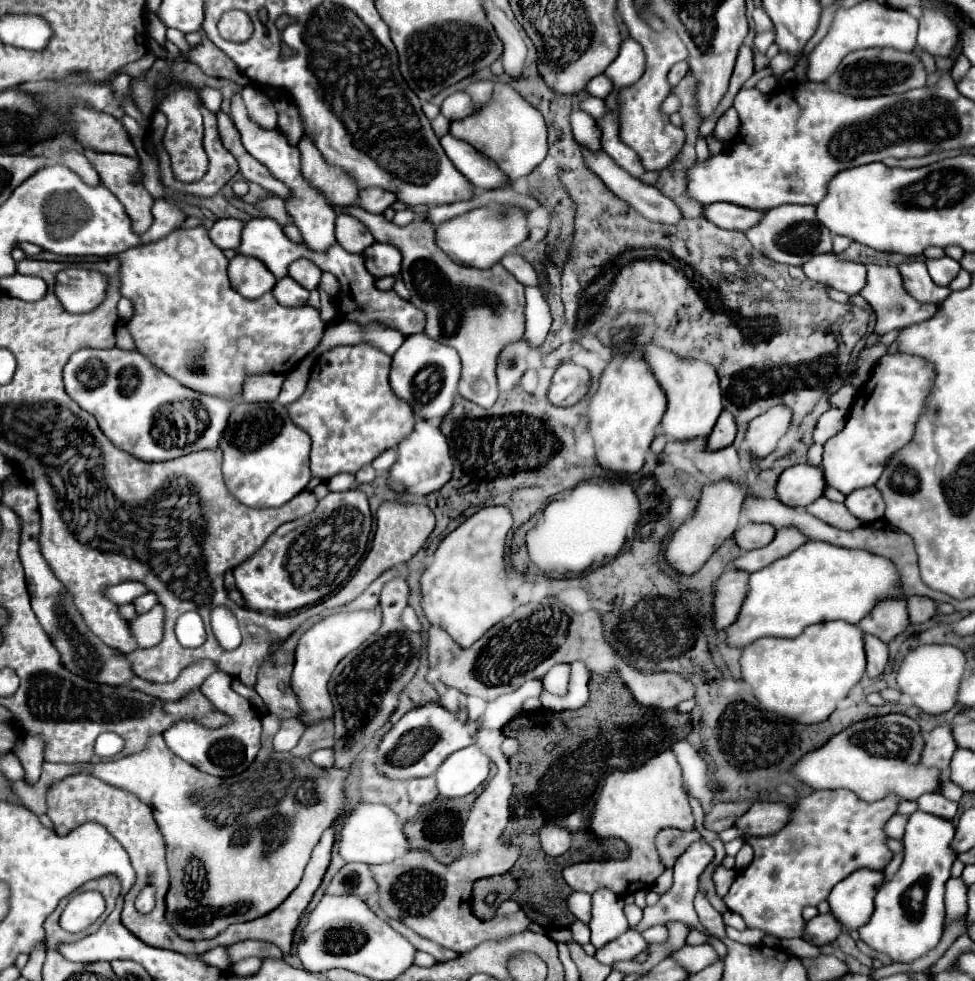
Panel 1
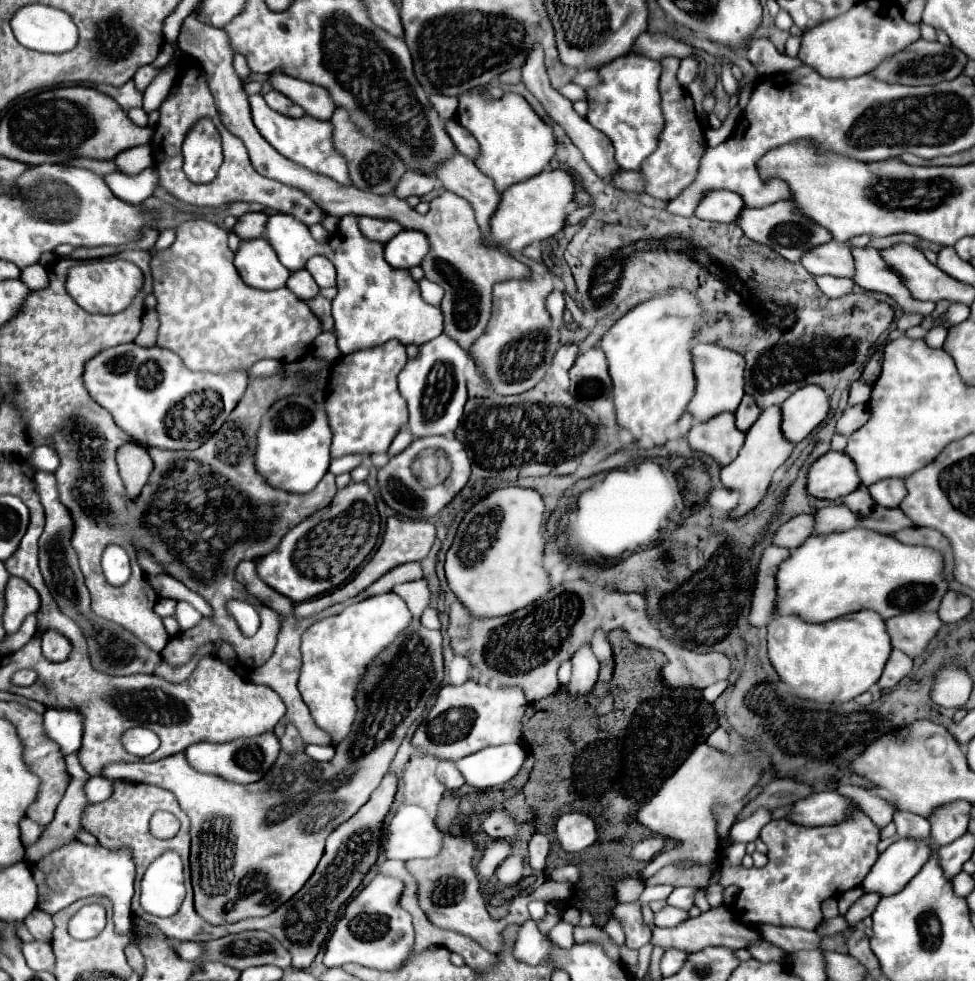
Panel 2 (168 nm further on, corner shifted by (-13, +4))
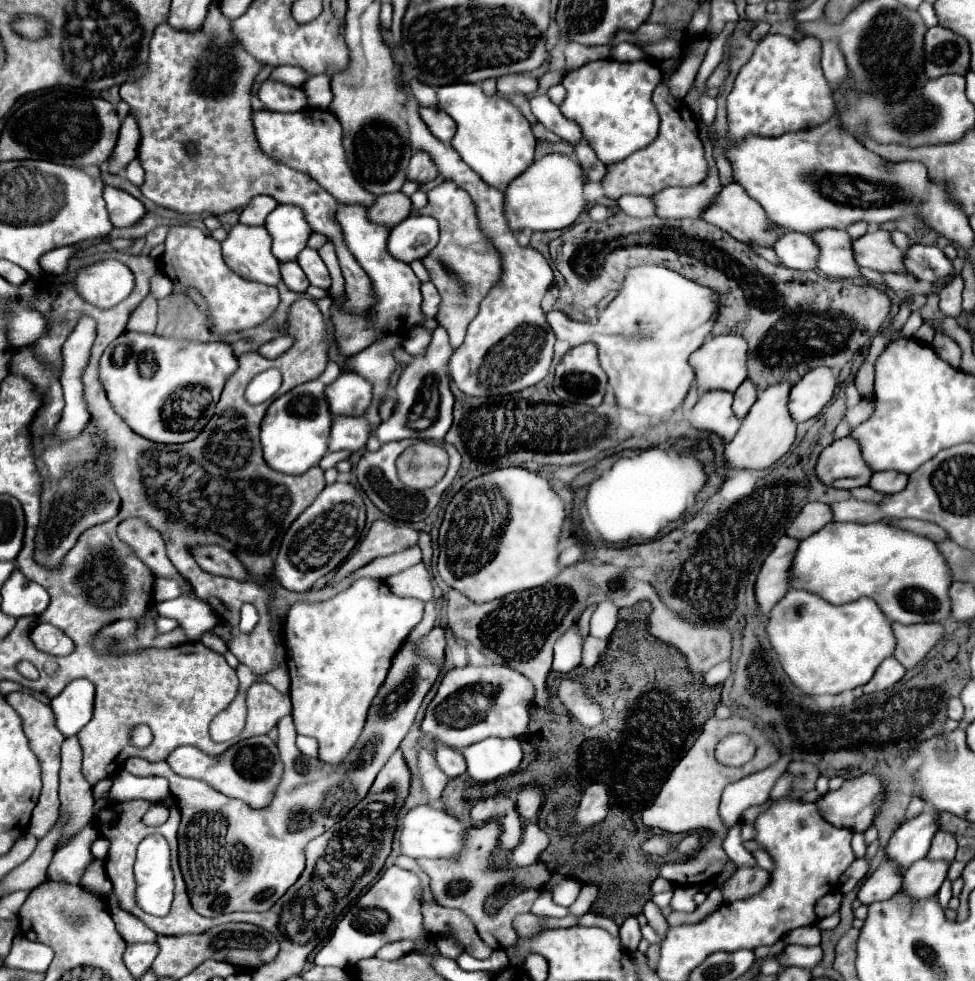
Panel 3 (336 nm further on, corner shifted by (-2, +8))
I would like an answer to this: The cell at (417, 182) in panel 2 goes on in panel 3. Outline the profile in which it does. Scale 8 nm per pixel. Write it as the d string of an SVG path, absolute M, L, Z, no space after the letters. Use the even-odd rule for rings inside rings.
M415 152L409 162L407 176L409 176L409 180L423 184L423 182L435 180L439 176L439 170L435 168L435 162L431 160L431 156L427 156L427 152Z

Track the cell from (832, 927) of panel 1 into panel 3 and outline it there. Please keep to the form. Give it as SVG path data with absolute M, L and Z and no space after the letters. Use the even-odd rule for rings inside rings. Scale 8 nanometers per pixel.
M885 860L861 886L857 898L863 904L873 904L877 900L889 900L903 886L903 872L891 860Z

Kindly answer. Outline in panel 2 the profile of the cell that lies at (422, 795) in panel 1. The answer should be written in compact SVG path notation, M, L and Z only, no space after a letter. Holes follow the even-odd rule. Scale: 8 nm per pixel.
M440 760L440 762L438 762L436 778L444 784L446 790L458 790L458 788L464 784L462 774L456 770L454 762L448 762L448 760Z

